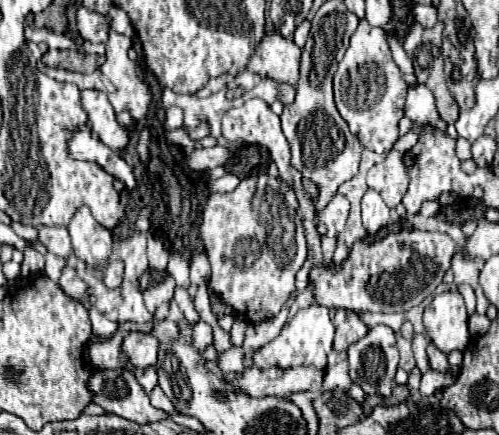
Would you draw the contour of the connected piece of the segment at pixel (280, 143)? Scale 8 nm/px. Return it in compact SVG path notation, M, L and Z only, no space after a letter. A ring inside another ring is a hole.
M249 100L239 108L231 108L221 122L221 130L223 136L229 142L235 144L261 144L269 150L271 160L275 160L277 168L279 168L279 176L283 182L289 184L289 188L293 190L293 178L291 178L291 150L289 150L289 142L285 138L285 134L281 132L281 124L279 124L279 116L275 116L269 106L263 100Z

